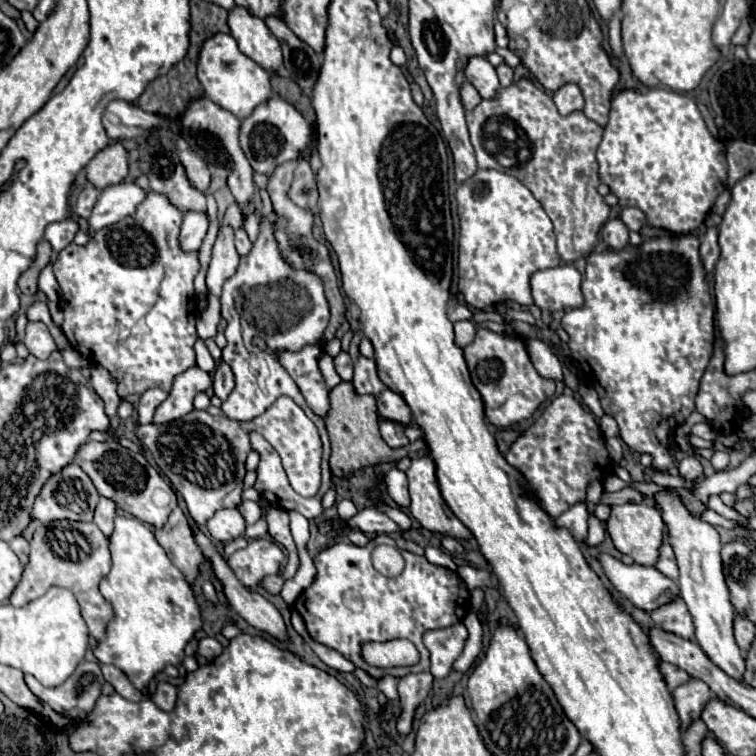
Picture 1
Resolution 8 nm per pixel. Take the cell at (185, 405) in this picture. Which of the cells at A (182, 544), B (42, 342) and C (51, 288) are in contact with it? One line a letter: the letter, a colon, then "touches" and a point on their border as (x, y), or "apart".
A: apart
B: apart
C: apart

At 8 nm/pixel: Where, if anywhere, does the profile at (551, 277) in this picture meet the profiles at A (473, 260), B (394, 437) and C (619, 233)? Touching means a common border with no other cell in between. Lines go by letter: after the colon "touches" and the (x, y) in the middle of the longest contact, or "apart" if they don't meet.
A: touches (532, 274)
B: apart
C: apart

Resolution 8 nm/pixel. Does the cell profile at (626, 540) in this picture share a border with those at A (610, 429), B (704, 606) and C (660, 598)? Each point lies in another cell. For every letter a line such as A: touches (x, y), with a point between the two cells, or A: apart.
A: apart
B: touches (662, 519)
C: touches (644, 565)

